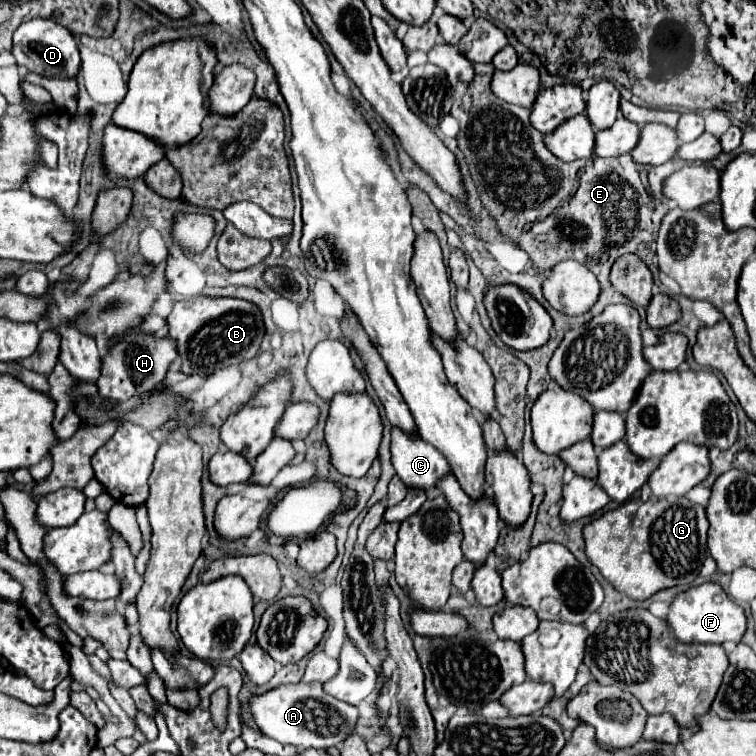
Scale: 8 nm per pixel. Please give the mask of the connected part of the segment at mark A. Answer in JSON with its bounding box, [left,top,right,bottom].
[250,683,358,749]

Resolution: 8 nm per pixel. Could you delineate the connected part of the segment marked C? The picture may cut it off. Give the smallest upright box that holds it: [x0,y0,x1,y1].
[392,429,450,493]

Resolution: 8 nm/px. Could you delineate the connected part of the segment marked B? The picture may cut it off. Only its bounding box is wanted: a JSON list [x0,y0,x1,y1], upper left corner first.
[166,297,264,375]

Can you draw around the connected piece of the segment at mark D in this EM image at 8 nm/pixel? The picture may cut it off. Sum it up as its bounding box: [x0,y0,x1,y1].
[12,19,80,79]

